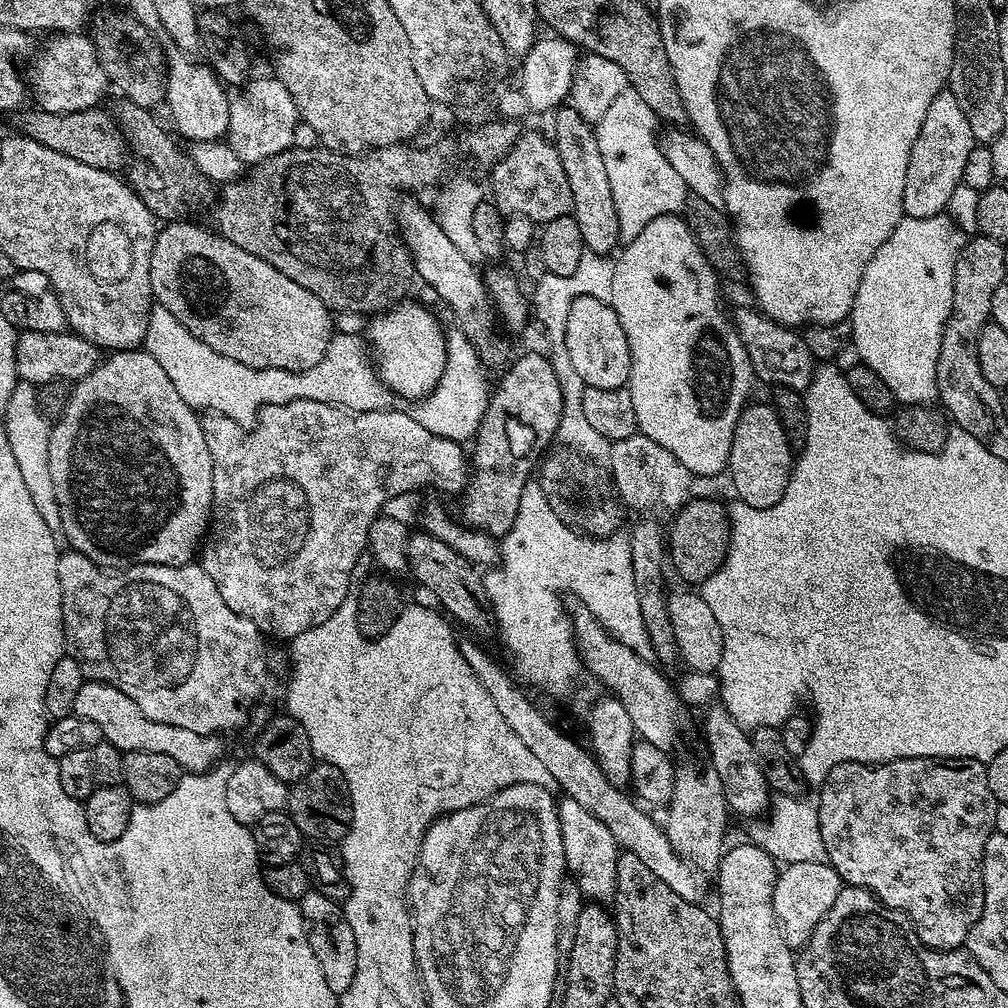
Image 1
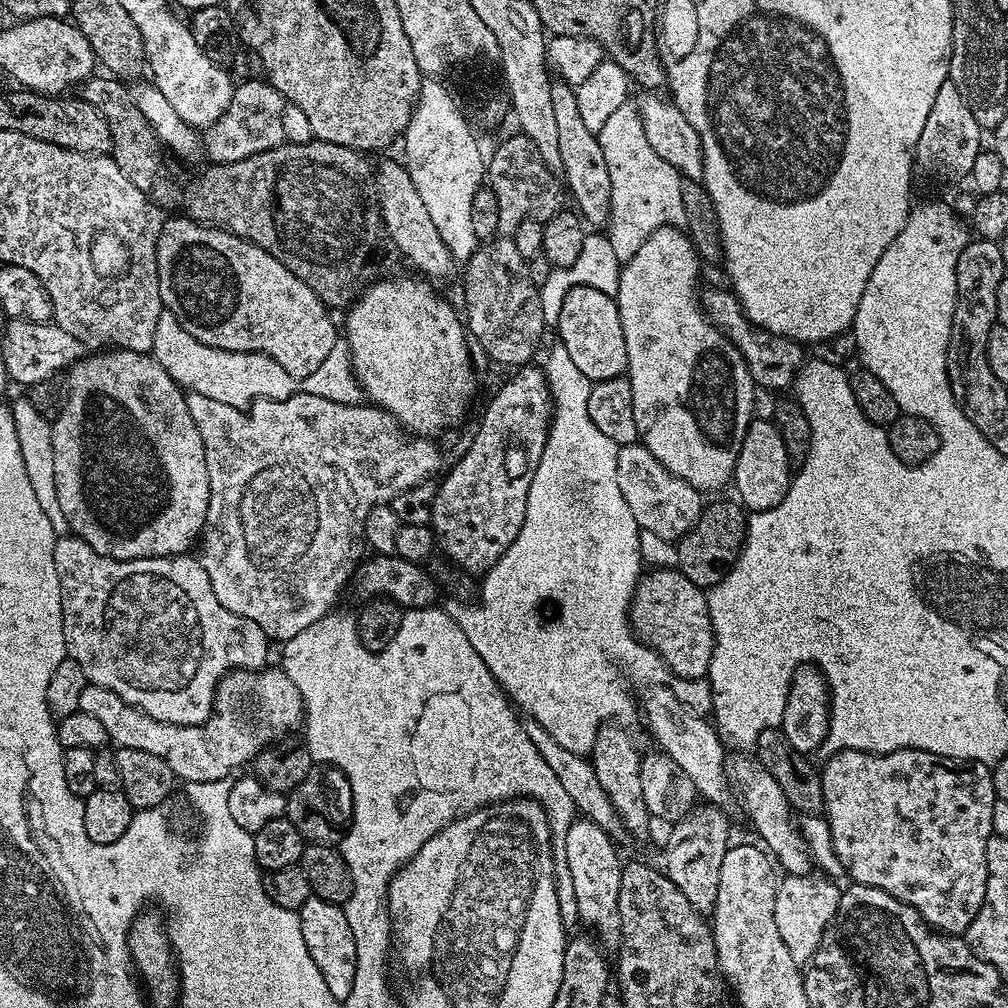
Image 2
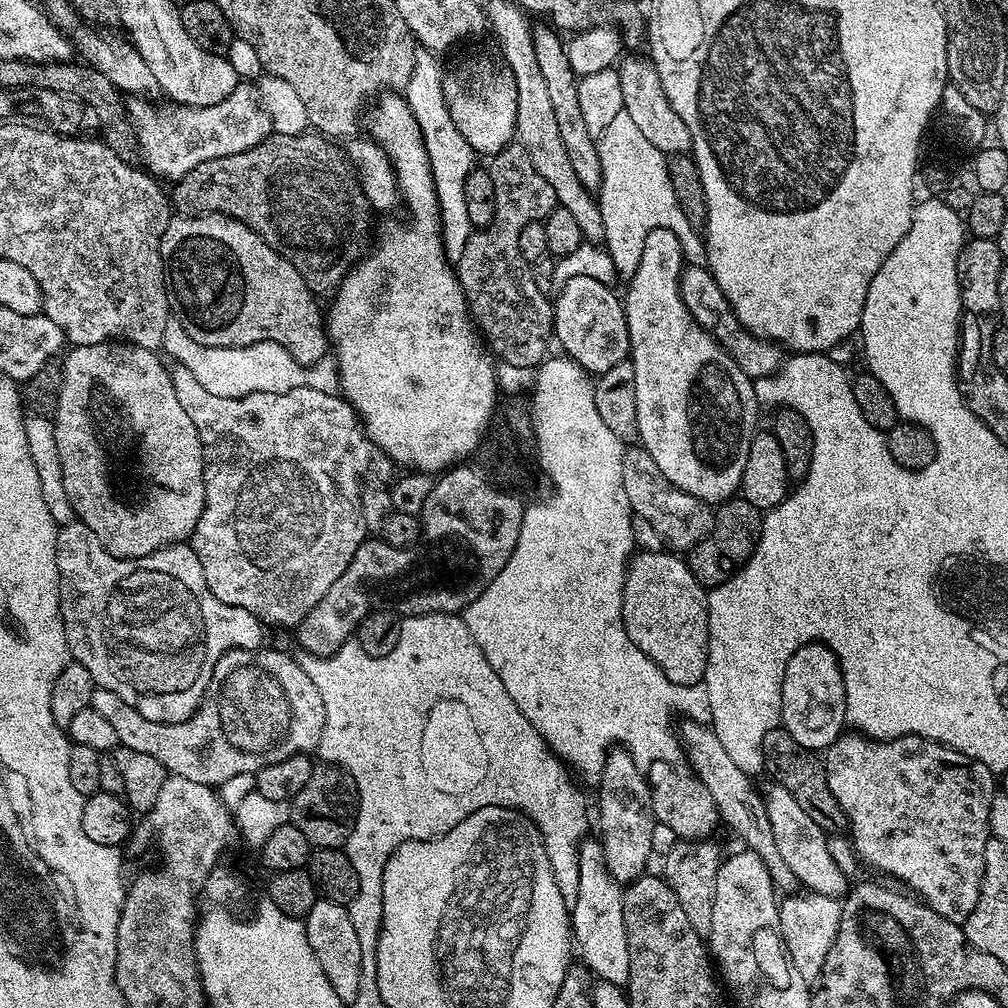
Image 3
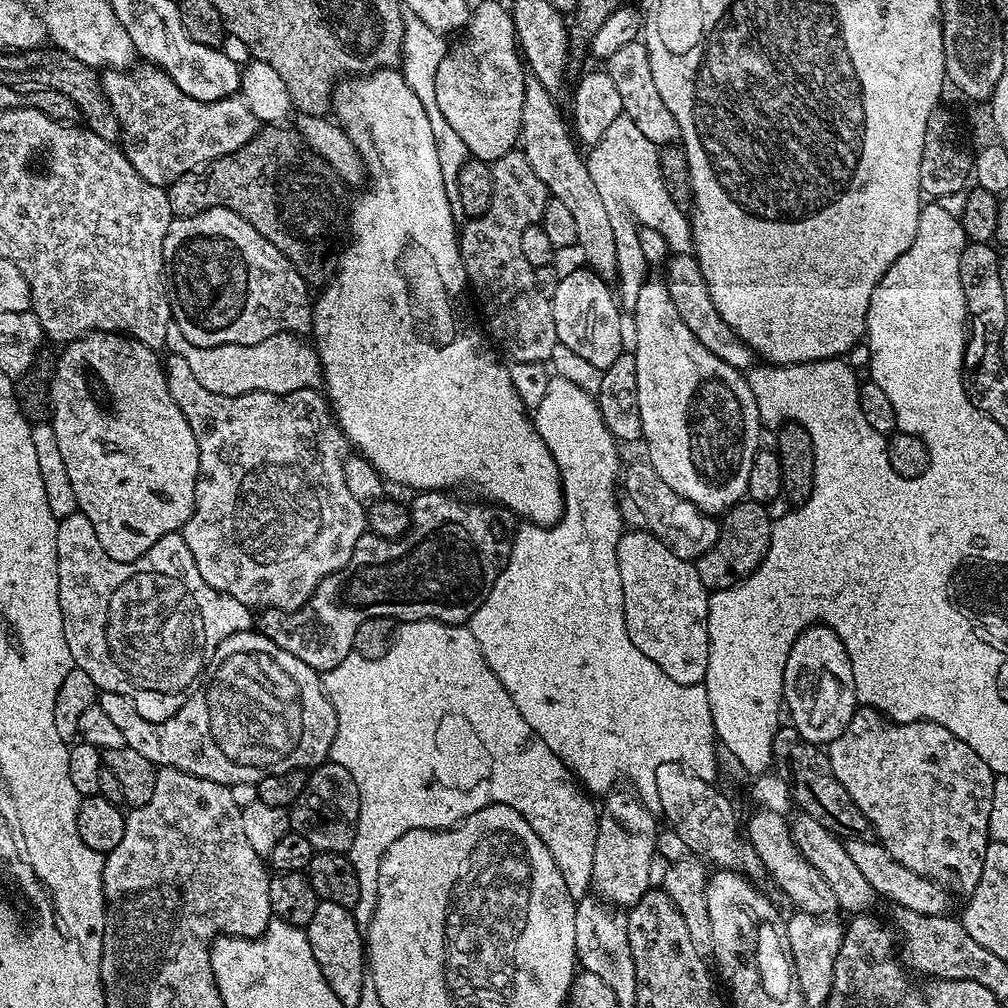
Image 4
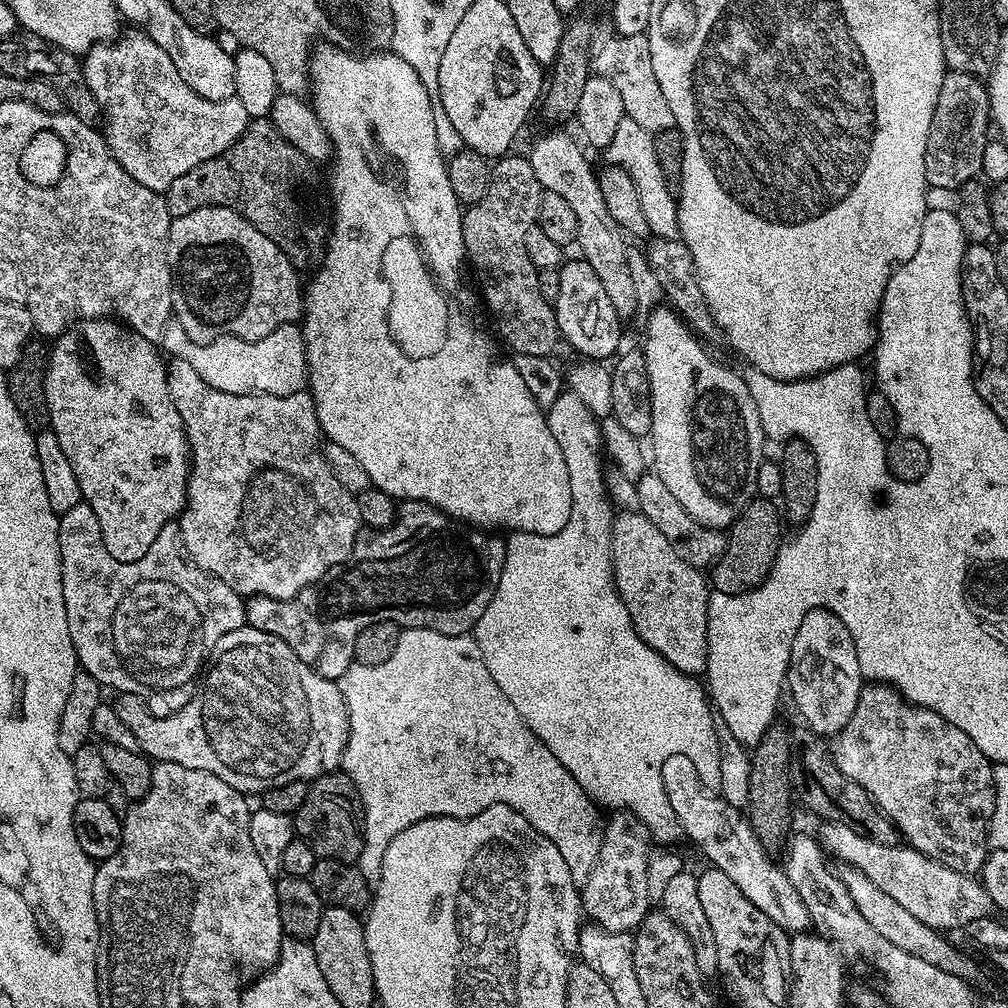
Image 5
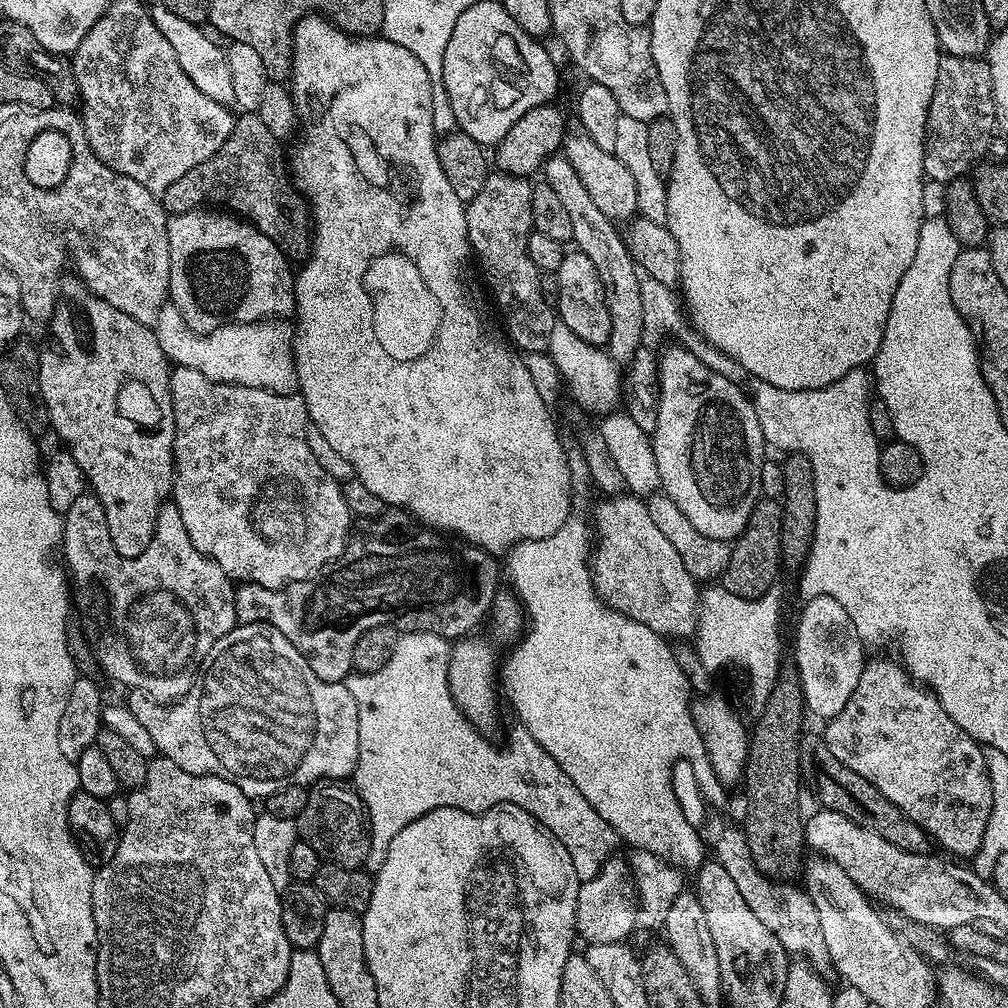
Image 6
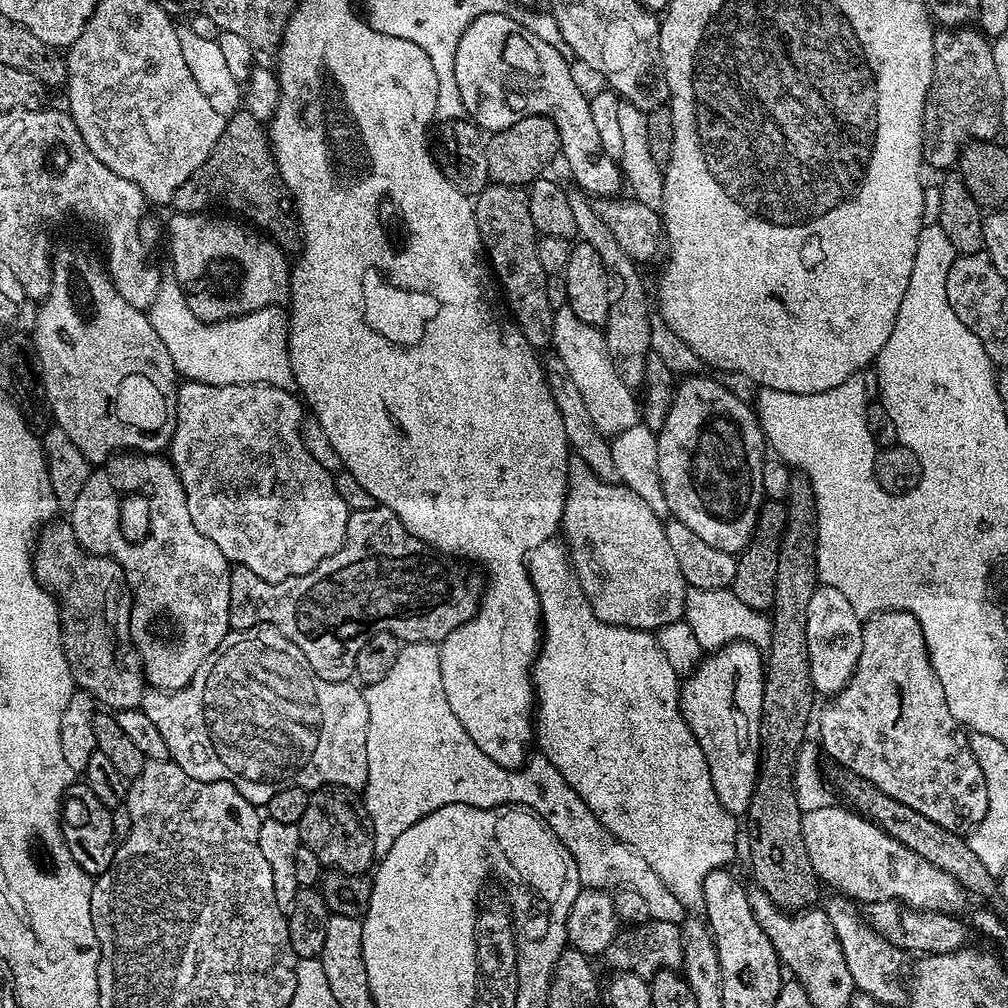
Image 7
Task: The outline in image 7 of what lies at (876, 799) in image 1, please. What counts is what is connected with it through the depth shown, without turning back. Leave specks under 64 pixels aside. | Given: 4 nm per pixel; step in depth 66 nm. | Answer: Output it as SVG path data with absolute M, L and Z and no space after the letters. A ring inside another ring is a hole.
M878 612L863 621L861 634L862 650L858 655L857 666L853 670L852 676L845 682L844 688L827 701L829 704L821 712L819 709L818 712L818 724L820 720L818 744L823 755L827 759L829 756L830 759L837 760L838 763L836 764L841 769L848 769L854 774L860 775L862 779L872 782L878 790L884 791L890 798L918 811L923 817L938 822L946 830L961 834L967 833L980 824L982 818L986 818L986 810L988 809L986 778L982 774L982 766L978 766L978 758L974 758L974 750L970 750L969 733L956 721L956 714L950 710L950 706L946 706L946 693L942 690L942 682L938 682L938 674L934 674L934 666L928 657L926 638L922 634L922 626L918 622L918 618L914 618L914 614L909 612Z

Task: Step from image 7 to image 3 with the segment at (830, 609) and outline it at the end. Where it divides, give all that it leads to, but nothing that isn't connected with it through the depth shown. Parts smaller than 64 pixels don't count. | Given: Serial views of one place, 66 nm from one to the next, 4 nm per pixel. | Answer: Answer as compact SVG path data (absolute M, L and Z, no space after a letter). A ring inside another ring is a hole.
M817 642L800 647L786 664L780 695L780 721L797 744L823 752L846 728L845 686L840 663L833 652Z

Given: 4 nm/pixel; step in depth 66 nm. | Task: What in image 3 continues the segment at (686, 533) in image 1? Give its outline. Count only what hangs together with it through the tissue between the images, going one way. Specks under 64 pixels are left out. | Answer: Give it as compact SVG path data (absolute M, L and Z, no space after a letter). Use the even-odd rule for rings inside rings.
M743 498L726 500L715 509L713 528L686 556L694 578L705 589L711 590L726 582L749 560L760 536L761 519L762 512Z

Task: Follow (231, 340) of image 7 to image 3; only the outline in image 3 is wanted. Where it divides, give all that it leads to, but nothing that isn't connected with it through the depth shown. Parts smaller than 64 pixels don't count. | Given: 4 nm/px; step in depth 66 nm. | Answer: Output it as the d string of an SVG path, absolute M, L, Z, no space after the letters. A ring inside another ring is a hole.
M175 318L166 322L163 351L169 352L175 363L186 366L186 370L190 370L194 378L198 378L199 384L210 390L210 394L218 394L218 398L242 398L255 392L282 394L302 387L323 392L340 392L340 377L336 374L335 359L325 358L319 364L305 366L299 364L281 344L269 340L241 348L207 348L194 342L194 338L190 338L190 334L182 330Z

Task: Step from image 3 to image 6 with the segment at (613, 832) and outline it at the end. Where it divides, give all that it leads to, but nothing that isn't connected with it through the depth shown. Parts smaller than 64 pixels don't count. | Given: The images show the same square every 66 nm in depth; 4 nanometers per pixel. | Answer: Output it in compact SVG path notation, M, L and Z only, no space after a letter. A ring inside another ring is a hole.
M614 854L608 857L594 878L580 883L575 906L575 924L577 935L582 940L584 938L585 943L623 943L633 930L638 914L640 915L638 893L631 880L631 865L626 858L624 860L618 856Z

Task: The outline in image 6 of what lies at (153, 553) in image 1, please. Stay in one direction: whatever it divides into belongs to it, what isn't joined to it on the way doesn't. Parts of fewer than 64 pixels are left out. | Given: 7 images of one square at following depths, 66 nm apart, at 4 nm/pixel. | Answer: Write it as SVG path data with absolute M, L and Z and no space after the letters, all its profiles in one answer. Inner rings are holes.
M79 279L65 283L62 288L63 299L57 303L56 311L52 314L50 327L52 327L52 349L40 352L40 389L42 398L48 407L48 419L51 431L57 432L59 443L63 445L78 462L82 470L87 487L91 489L100 500L102 510L106 510L106 524L110 530L110 538L113 540L114 549L126 559L134 559L142 554L146 546L156 534L156 519L161 508L172 496L172 485L174 483L174 457L172 447L174 446L174 406L170 394L170 362L158 342L155 331L149 325L130 318L130 314L122 314L114 306L110 306L105 300L97 300Z

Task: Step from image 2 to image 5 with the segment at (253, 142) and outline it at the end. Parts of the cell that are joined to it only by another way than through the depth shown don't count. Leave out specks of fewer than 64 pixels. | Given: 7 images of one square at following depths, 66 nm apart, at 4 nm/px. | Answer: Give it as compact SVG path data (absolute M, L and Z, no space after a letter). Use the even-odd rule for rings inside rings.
M142 30L128 31L132 32L125 31L111 42L96 44L83 53L84 77L86 86L90 86L90 94L94 94L100 107L104 124L102 135L114 159L130 178L134 178L134 182L142 182L142 186L163 194L174 178L182 178L186 170L194 170L194 166L229 148L248 128L250 117L246 114L246 106L242 106L235 96L211 100L190 90L182 74L178 74L178 66L170 62L170 54L166 54L158 42L151 40Z

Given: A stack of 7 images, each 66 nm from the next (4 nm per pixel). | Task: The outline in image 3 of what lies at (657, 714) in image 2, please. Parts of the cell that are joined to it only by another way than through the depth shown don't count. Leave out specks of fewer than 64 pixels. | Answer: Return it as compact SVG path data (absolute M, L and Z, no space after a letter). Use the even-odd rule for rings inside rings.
M684 720L681 725L678 728L678 735L682 743L683 755L686 760L688 756L687 763L692 771L706 786L706 790L710 790L710 798L714 798L723 827L732 828L734 835L741 836L748 843L745 844L747 851L756 852L758 858L762 858L773 884L781 893L791 893L798 883L790 867L786 866L779 857L774 834L771 833L768 824L764 801L758 794L756 797L756 788L752 785L753 777L749 773L738 770L738 766L734 766L732 753L726 746L722 746L722 742L718 742L718 734L712 731L707 723Z

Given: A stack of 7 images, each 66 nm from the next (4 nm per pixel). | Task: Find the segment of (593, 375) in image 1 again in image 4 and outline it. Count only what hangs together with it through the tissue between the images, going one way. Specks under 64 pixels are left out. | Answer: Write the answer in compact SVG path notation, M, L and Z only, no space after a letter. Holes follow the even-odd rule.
M587 266L564 272L559 279L551 300L557 341L595 370L608 368L610 362L614 362L614 358L618 358L626 348L624 328L620 325L622 308L613 289L612 292L608 289L611 288L609 281Z

